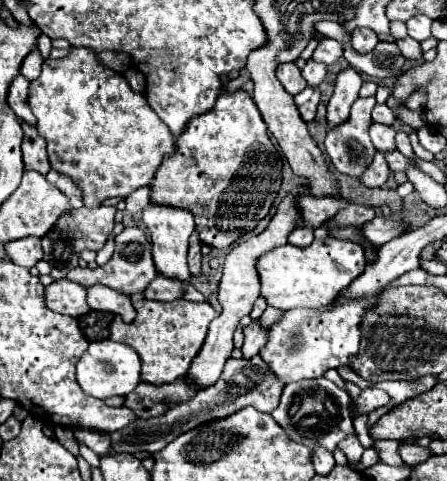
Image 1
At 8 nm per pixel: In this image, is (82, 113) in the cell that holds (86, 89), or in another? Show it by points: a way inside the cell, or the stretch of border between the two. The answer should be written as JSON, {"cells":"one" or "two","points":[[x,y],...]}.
{"cells":"one","points":[[82,101]]}

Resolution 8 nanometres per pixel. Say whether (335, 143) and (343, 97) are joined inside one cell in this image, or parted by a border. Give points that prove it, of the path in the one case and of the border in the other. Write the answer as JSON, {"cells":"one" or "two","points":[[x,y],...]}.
{"cells":"two","points":[[328,130],[335,130],[335,127],[345,124],[345,121],[350,117],[353,103],[359,98]]}

